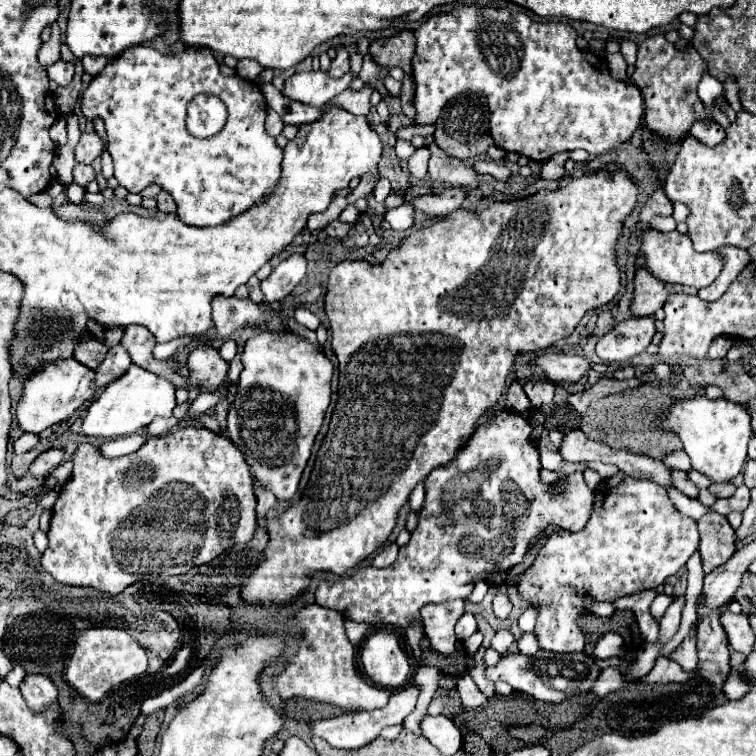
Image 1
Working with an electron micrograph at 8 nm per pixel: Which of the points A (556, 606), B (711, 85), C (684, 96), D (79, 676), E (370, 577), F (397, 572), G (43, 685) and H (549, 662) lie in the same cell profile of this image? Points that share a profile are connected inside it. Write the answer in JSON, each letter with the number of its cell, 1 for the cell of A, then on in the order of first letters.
{"A":1,"B":2,"C":3,"D":4,"E":5,"F":5,"G":6,"H":7}

